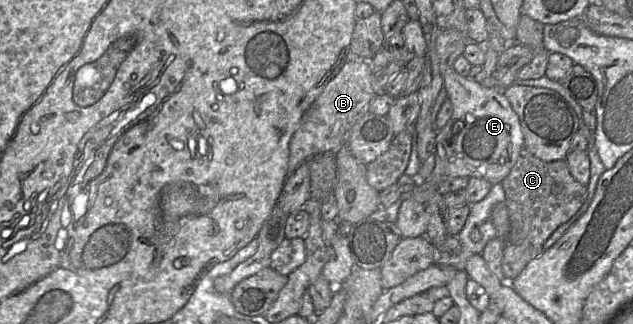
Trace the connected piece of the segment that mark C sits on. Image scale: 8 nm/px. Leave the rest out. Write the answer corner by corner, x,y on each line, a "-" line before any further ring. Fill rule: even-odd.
525,147
500,184
505,192
510,218
510,233
503,248
502,271
506,280
512,280
544,251
543,246
549,236
580,209
586,199
587,186
574,179
566,160
546,162

